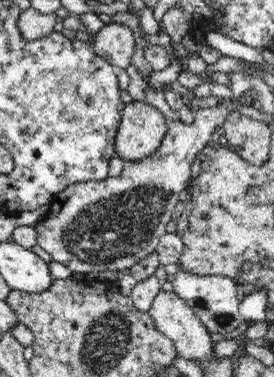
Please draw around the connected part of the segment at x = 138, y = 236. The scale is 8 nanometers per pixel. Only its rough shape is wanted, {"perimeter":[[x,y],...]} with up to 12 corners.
{"perimeter":[[235,107],[170,123],[118,177],[52,196],[39,245],[73,273],[158,251],[191,165]]}

